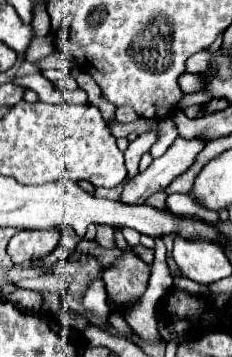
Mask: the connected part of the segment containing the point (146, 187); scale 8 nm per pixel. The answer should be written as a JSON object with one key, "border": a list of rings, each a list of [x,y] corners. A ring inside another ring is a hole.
{"border":[[[177,138],[163,156],[159,156],[151,162],[151,166],[145,172],[139,172],[125,184],[125,188],[119,196],[119,202],[145,204],[145,200],[151,194],[161,192],[177,176],[181,176],[185,170],[189,170],[191,164],[195,162],[197,154],[203,150],[203,146],[205,146],[205,142],[201,142],[201,140]]]}

